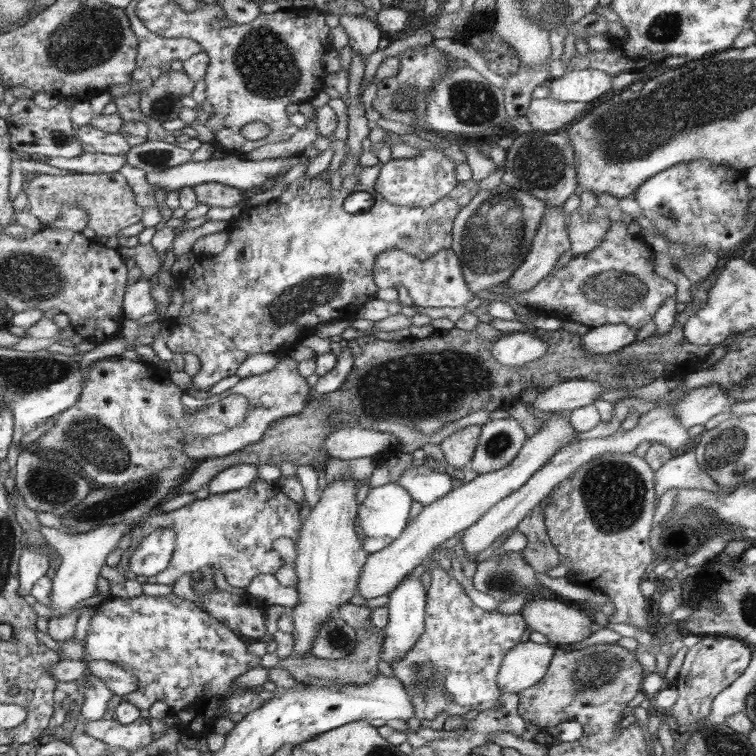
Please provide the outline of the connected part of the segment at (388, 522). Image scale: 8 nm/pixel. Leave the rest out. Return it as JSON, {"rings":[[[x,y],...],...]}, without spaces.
{"rings":[[[388,483],[379,488],[372,488],[362,505],[358,516],[358,526],[364,532],[363,548],[368,555],[384,550],[391,545],[407,528],[408,512],[412,506],[412,497],[407,488],[400,487],[398,483]]]}

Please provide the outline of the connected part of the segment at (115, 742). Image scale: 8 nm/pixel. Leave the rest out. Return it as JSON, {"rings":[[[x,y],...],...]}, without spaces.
{"rings":[[[80,716],[77,722],[79,727],[84,726],[82,729],[90,736],[114,748],[128,749],[129,753],[132,753],[140,747],[150,744],[150,741],[153,740],[148,719],[140,717],[130,724],[123,725],[109,716],[92,721]]]}

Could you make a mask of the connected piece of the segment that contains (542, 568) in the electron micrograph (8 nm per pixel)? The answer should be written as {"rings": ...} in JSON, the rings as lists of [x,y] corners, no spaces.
{"rings":[[[540,505],[535,506],[531,514],[518,523],[516,530],[528,539],[526,547],[521,550],[522,558],[536,572],[546,574],[548,567],[560,564],[560,552],[549,539],[545,516]]]}

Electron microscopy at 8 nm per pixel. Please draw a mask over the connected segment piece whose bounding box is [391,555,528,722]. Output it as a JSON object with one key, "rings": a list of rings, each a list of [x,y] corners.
{"rings":[[[434,555],[428,556],[423,564],[432,568],[430,570],[432,581],[427,591],[425,604],[425,629],[406,657],[392,661],[391,666],[394,676],[403,682],[411,696],[412,703],[416,706],[415,722],[422,718],[434,720],[438,718],[438,714],[464,717],[472,710],[484,712],[484,710],[498,708],[499,698],[504,693],[498,684],[504,656],[507,656],[508,651],[522,641],[524,630],[528,627],[526,620],[519,613],[486,612],[474,606],[472,600],[462,590],[462,585],[458,584],[458,581],[452,578],[446,570],[440,568]]]}

